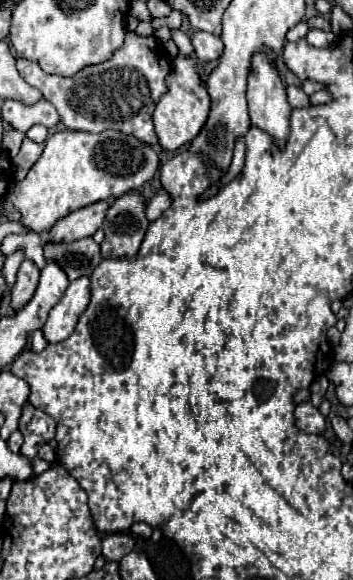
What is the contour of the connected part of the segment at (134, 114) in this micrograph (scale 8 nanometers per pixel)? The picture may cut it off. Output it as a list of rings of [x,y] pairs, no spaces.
[[[129,31],[123,49],[119,49],[111,61],[105,61],[103,65],[91,65],[91,69],[85,69],[71,79],[47,75],[39,69],[39,65],[27,59],[17,59],[17,71],[31,87],[39,89],[41,95],[55,105],[59,119],[67,129],[89,133],[117,129],[127,135],[135,135],[143,143],[157,145],[153,131],[153,111],[159,99],[167,93],[165,77],[171,73],[171,61],[155,37],[141,37]]]

